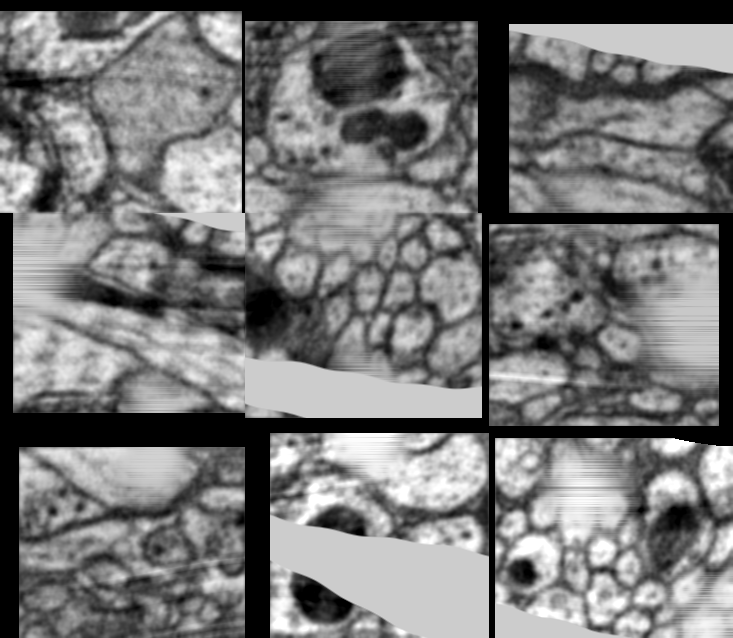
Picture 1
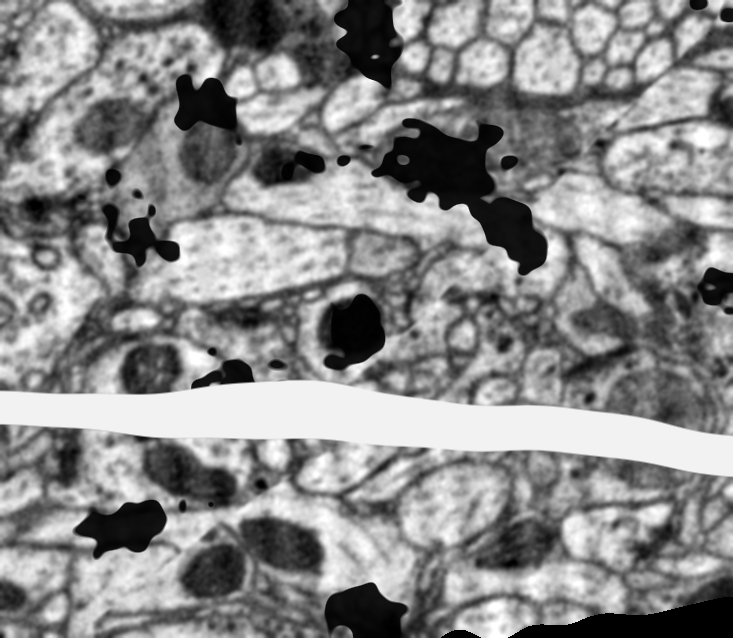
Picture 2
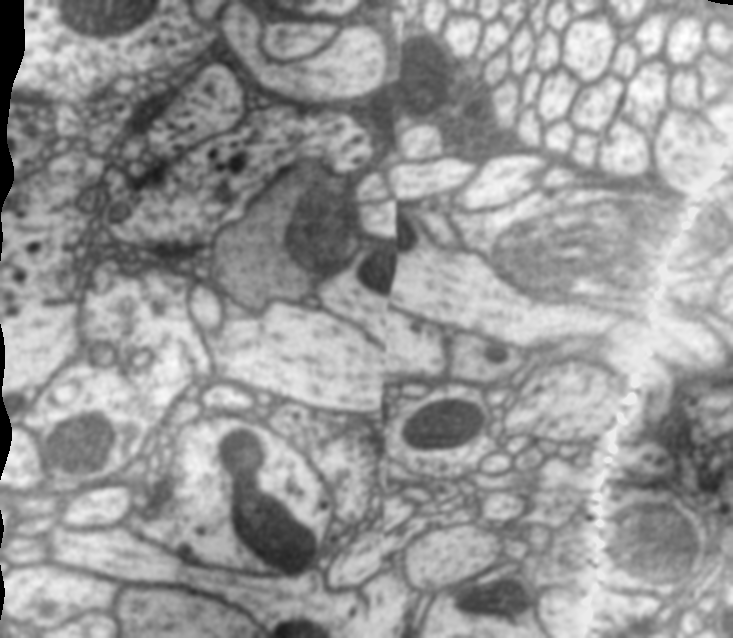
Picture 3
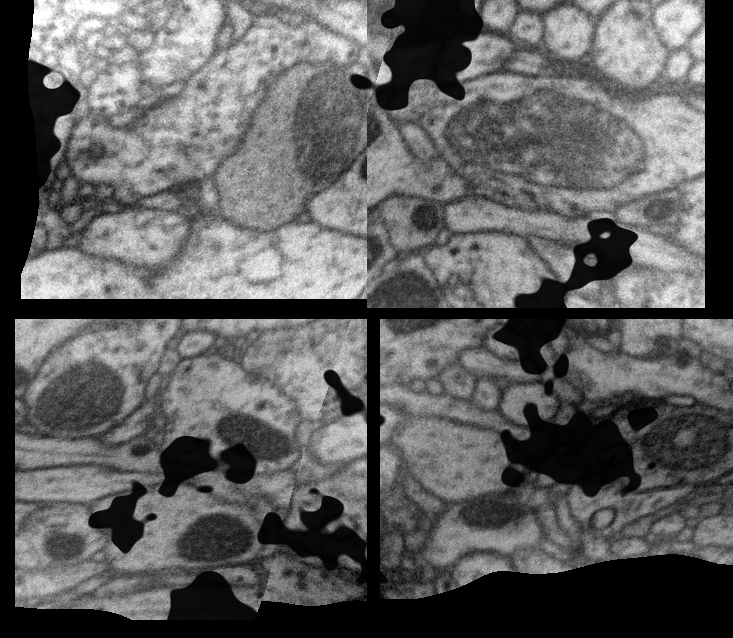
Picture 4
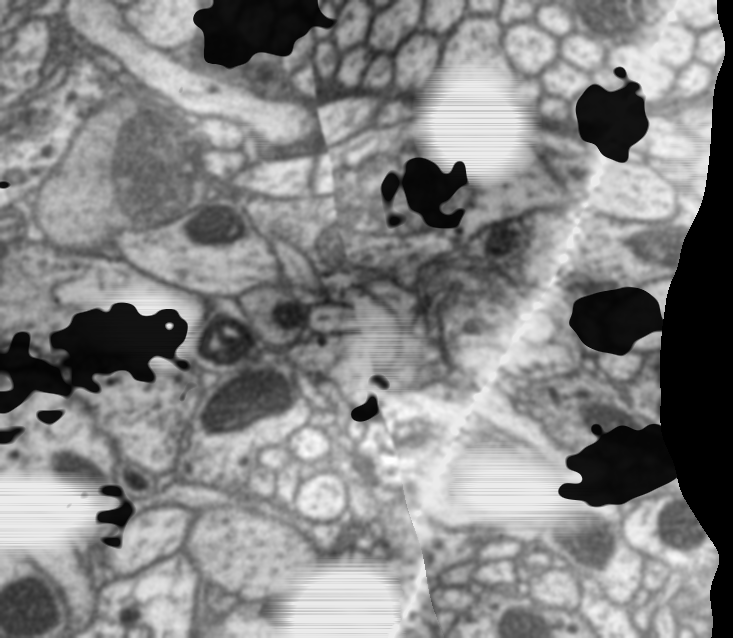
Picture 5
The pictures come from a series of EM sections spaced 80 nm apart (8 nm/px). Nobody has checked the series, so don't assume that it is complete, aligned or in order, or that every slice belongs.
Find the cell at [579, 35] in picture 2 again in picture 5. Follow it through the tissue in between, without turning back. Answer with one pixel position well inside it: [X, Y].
[527, 46]

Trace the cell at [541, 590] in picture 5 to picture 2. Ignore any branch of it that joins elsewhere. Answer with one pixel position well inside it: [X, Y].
[730, 540]

